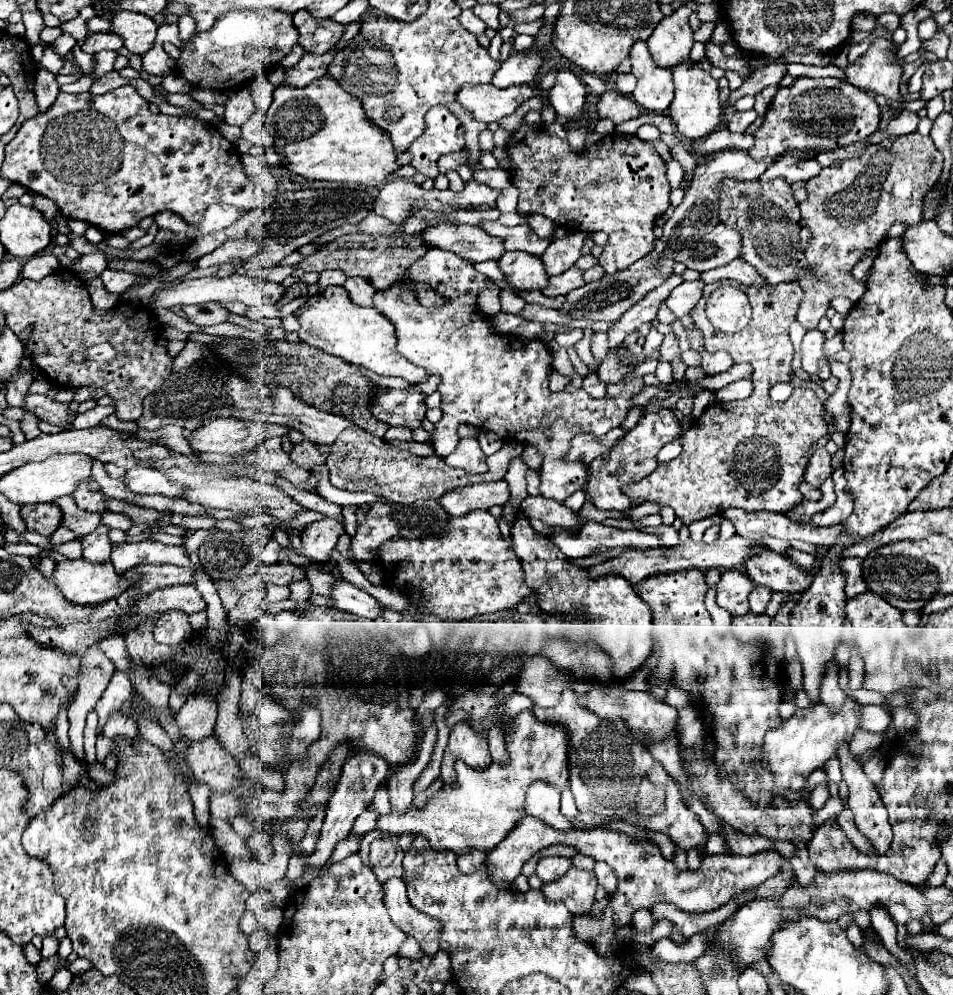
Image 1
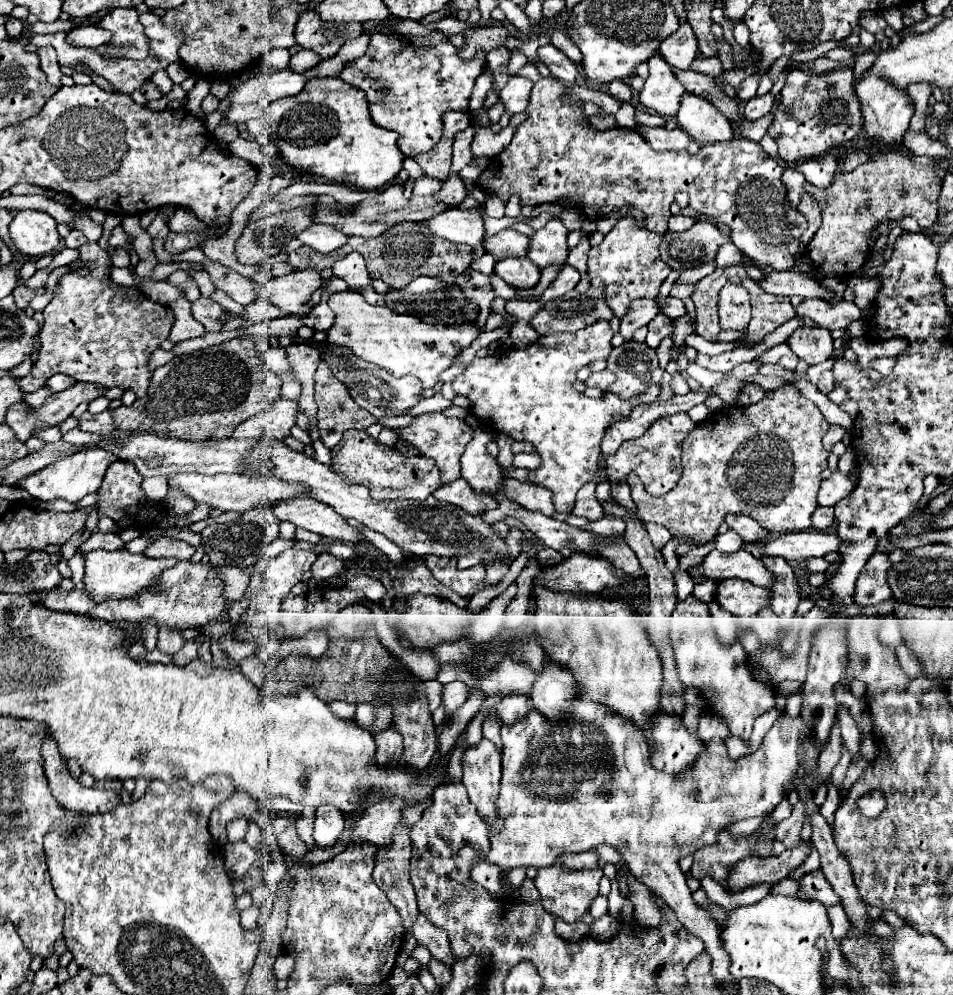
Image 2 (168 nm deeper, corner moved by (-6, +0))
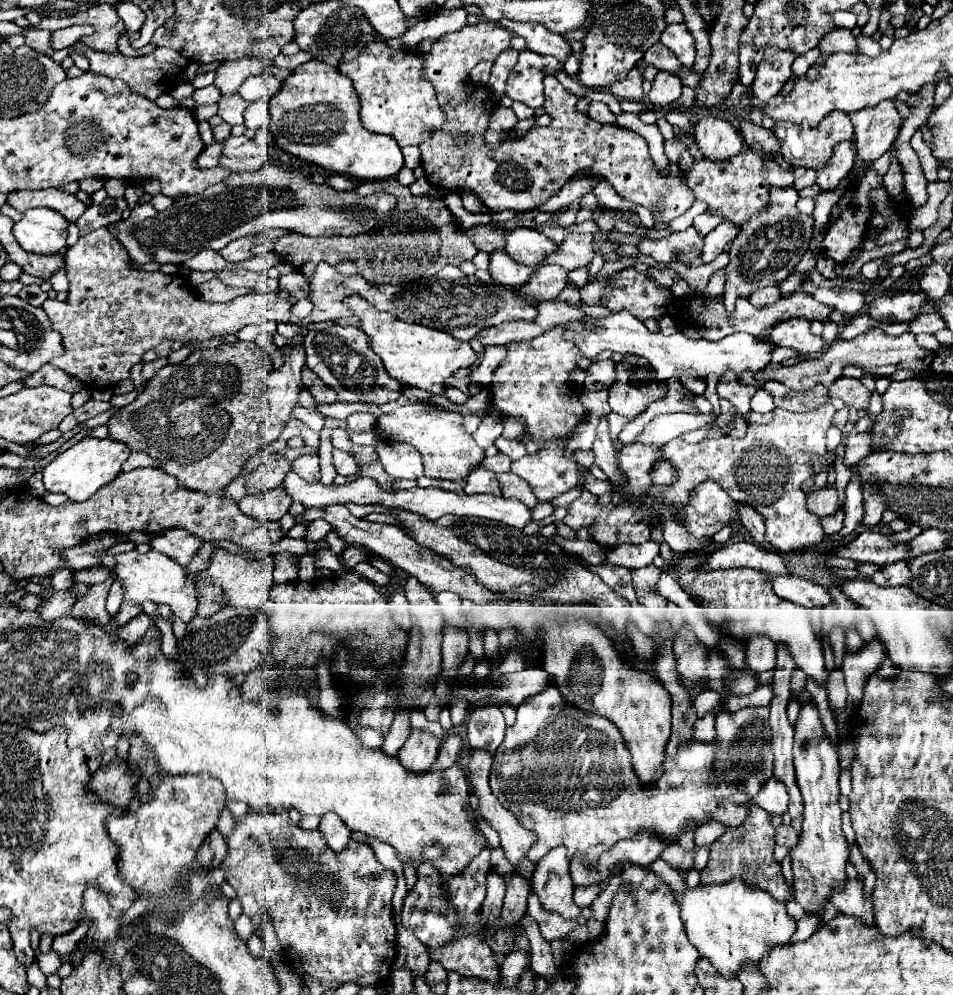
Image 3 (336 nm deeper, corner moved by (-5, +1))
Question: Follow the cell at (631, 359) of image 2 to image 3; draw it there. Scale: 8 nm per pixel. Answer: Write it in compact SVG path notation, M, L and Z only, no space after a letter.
M625 355L623 361L617 363L617 381L609 389L609 405L615 413L627 419L635 419L639 413L647 409L649 403L665 397L665 387L667 383L657 379L655 369L651 367L651 363L647 363L647 359L637 355Z

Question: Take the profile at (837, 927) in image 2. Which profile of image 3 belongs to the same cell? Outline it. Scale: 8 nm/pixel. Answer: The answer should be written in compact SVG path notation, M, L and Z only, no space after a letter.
M807 915L801 921L797 921L797 933L791 937L791 943L799 943L799 941L809 939L817 931L817 925L819 925L819 921L813 915Z

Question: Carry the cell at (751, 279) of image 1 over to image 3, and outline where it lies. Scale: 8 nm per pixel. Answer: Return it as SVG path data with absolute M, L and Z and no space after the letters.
M811 281L801 285L803 291L811 291L815 299L829 307L837 307L845 315L861 315L863 307L867 307L867 297L857 291L843 291L843 289L827 289L827 287L813 287Z

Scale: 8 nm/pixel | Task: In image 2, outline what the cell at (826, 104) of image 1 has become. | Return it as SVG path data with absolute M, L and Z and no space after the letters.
M792 70L782 88L782 102L768 128L770 138L778 144L778 154L784 162L802 162L824 154L840 142L852 140L862 134L862 110L852 84L852 70L834 70L830 76L818 78Z

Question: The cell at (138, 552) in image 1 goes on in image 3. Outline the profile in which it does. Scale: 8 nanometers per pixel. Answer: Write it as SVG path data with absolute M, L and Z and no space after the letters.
M167 529L159 535L153 535L151 549L165 553L167 557L175 559L179 565L185 567L191 561L191 557L197 553L201 543L203 539L185 529Z

